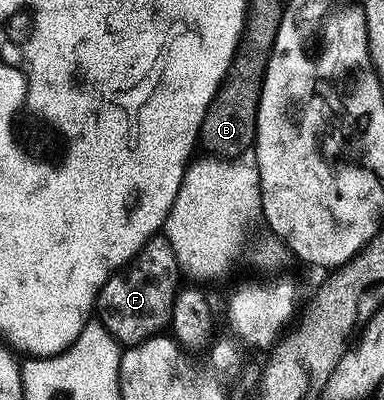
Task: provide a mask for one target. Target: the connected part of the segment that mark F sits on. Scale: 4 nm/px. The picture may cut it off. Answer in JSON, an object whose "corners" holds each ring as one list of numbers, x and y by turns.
{"corners":[[154,234,135,251,132,259,121,270,113,273,96,292,96,320,114,335,119,345,142,344,149,336,157,336,169,325,172,302,180,287,180,269,172,254,172,246,165,235]]}

